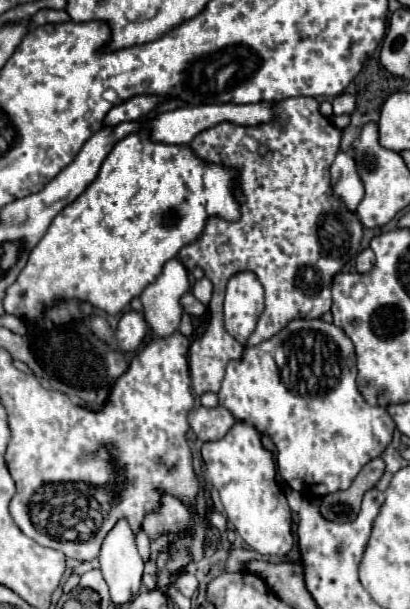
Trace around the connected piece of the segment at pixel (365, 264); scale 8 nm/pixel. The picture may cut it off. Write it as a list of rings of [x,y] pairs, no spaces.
[[[365,248],[357,254],[357,266],[355,268],[357,268],[357,272],[365,274],[367,270],[371,270],[373,262],[375,262],[375,254],[371,254],[371,248]]]

